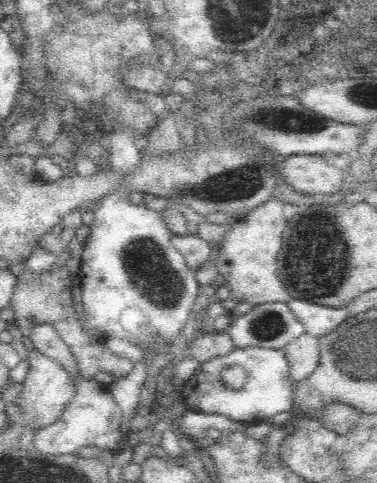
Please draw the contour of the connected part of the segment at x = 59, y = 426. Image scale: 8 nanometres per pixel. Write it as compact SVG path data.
M38 324L38 326L34 326L32 332L30 332L30 338L32 338L34 348L44 358L50 358L50 360L58 362L64 368L64 372L68 376L72 376L72 380L78 380L74 400L70 400L70 404L68 404L66 412L62 414L62 418L58 418L54 424L50 424L46 428L38 428L36 430L36 436L34 436L34 442L32 442L32 450L48 454L48 456L76 454L84 446L96 446L98 450L112 450L114 452L118 448L120 438L122 438L120 436L122 412L120 412L118 402L110 394L110 386L98 384L96 380L80 380L78 362L72 356L68 344L62 340L58 330L54 328L54 324Z

